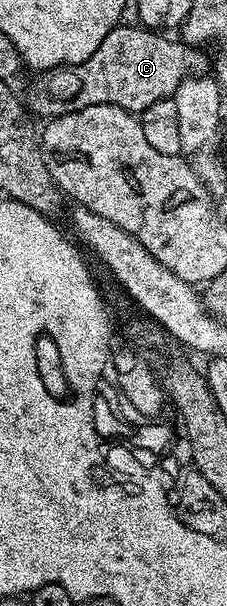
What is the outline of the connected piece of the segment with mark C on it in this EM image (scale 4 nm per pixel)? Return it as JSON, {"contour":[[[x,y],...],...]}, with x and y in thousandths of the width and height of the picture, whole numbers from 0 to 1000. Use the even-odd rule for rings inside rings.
{"contour":[[[626,41],[590,43],[502,45],[480,61],[463,61],[463,68],[427,74],[427,87],[410,87],[410,94],[374,101],[326,104],[313,111],[238,111],[211,117],[167,119],[150,125],[154,132],[119,144],[119,157],[110,150],[119,182],[154,193],[194,190],[194,198],[207,200],[251,196],[286,186],[392,180],[392,173],[515,173],[581,186],[626,186],[639,180],[656,180],[656,173],[674,173],[674,167],[758,162],[771,149],[841,125],[890,124],[916,116],[916,92],[907,97],[881,79],[846,78],[802,68],[749,71],[718,59],[731,56],[696,50],[652,48]]]}

